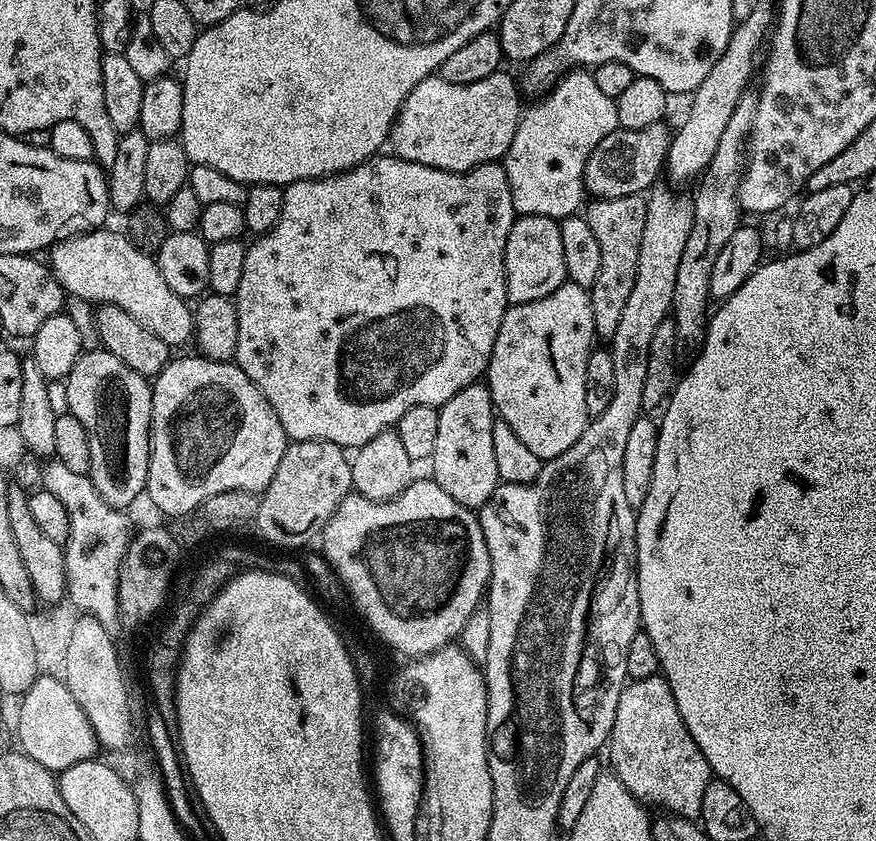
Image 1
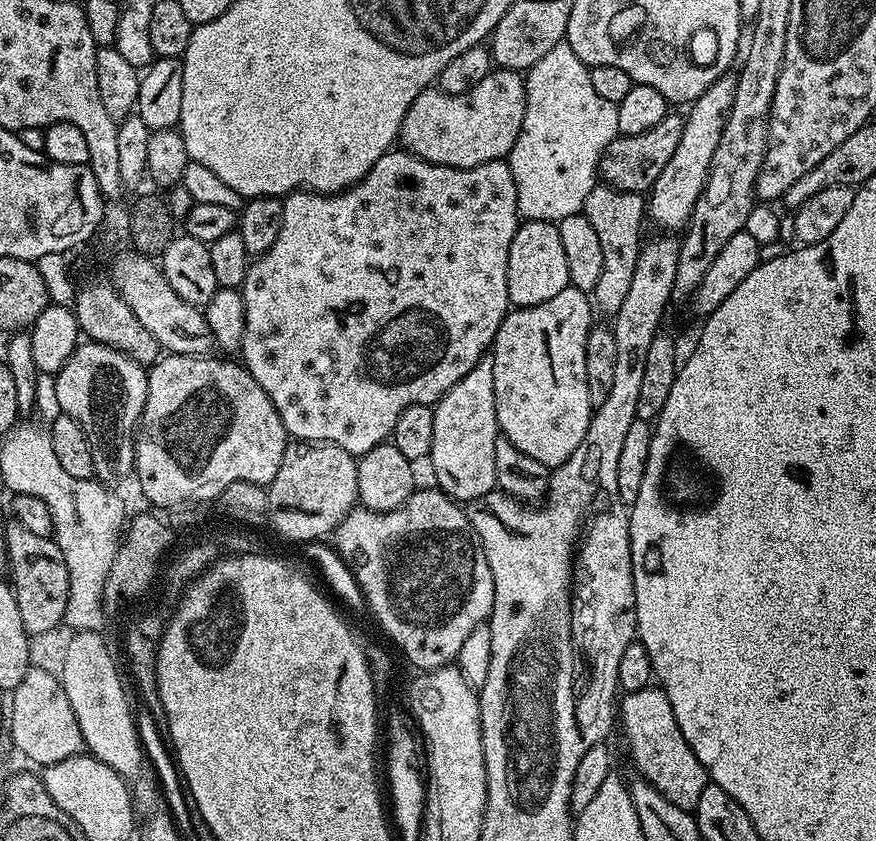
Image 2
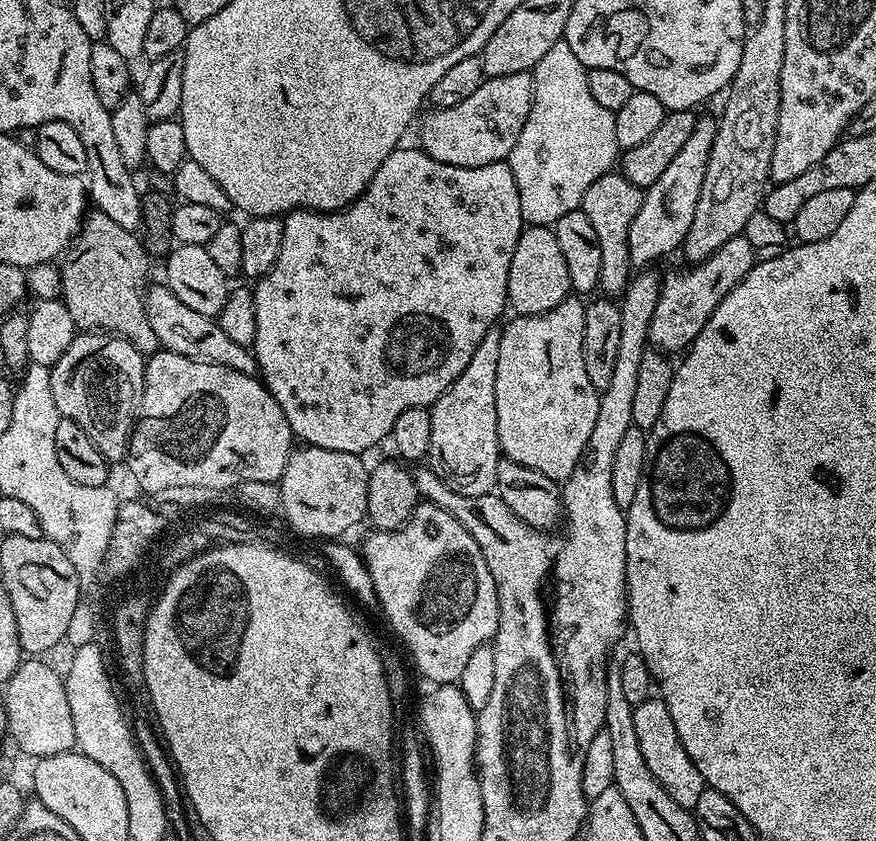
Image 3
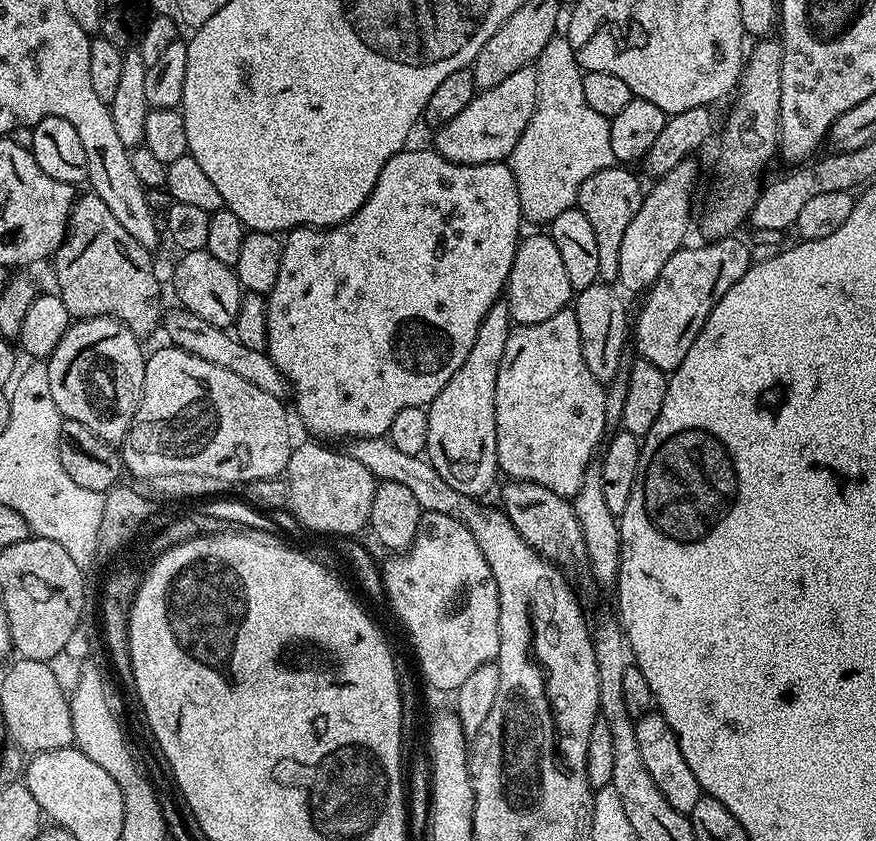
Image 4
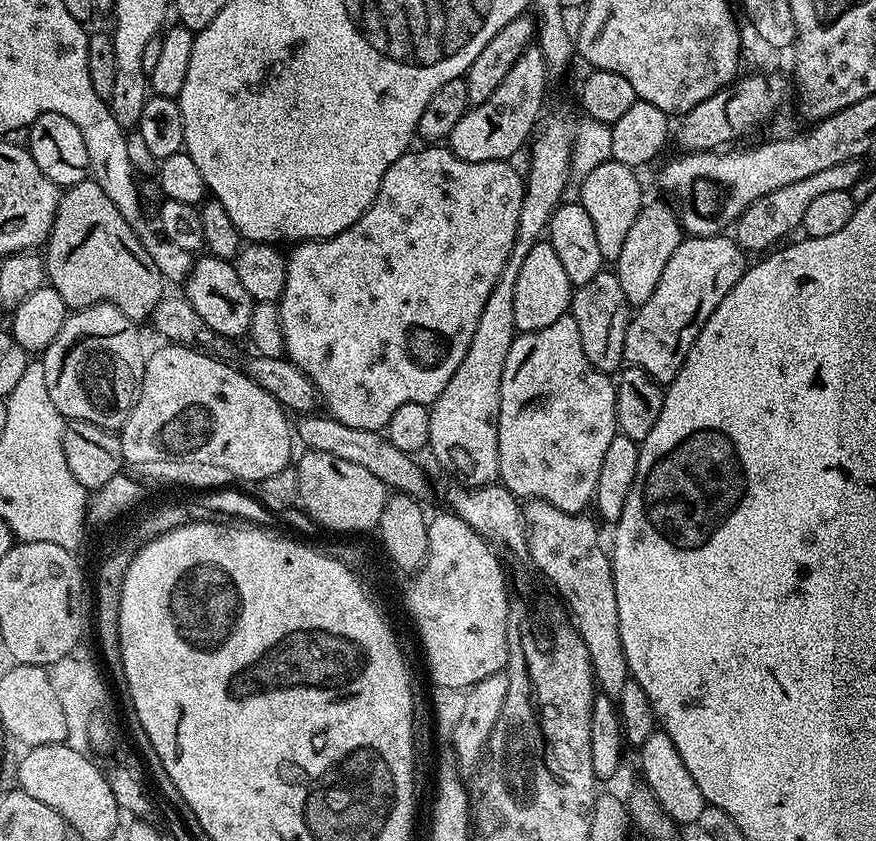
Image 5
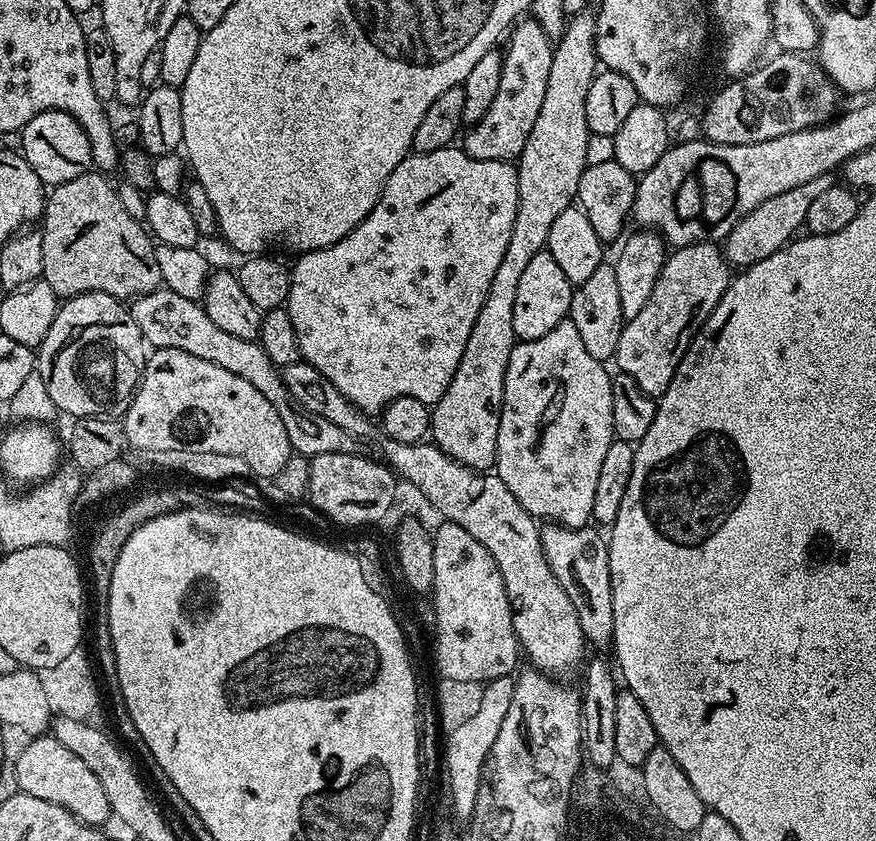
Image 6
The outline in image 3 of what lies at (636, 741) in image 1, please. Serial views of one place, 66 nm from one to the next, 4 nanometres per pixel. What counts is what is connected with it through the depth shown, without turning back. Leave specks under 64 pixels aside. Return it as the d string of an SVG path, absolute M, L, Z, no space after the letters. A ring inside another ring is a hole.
M653 698L633 707L634 730L638 734L638 746L642 746L642 758L646 766L650 766L650 774L658 778L662 790L678 802L678 806L695 809L698 797L702 795L705 782L702 774L698 774L698 766L690 762L690 754L686 754L686 746L678 738L678 730L674 730L674 718L670 718L670 710L664 701Z

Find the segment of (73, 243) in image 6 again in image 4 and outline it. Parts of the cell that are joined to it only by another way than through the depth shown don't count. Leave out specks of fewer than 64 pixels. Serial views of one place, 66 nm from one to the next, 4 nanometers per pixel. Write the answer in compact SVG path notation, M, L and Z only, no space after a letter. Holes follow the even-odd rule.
M95 192L77 195L68 219L68 231L51 257L50 265L56 271L55 291L62 298L69 317L76 320L89 320L91 316L113 316L122 321L138 338L145 338L152 331L157 331L162 320L160 308L160 280L156 277L156 268L152 265L153 253L143 248L114 218L114 213L106 207L106 202L98 198Z

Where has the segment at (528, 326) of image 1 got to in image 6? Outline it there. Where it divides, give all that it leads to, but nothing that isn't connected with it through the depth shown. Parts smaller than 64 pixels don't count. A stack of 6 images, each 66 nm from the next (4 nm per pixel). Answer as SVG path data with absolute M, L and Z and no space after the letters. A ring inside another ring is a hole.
M570 319L558 322L550 334L542 334L542 338L533 340L522 340L517 342L514 350L510 354L510 362L506 366L504 375L504 401L502 402L502 414L498 422L498 446L496 447L496 463L494 465L495 475L506 482L506 490L518 498L518 502L531 516L539 518L544 522L561 524L564 528L582 528L592 520L594 510L594 493L598 487L598 473L602 467L602 461L606 450L610 450L614 433L614 394L612 393L612 376L607 372L605 365L598 358L590 358L586 354L586 346L582 343L582 338L578 335L578 330L574 327L574 322Z

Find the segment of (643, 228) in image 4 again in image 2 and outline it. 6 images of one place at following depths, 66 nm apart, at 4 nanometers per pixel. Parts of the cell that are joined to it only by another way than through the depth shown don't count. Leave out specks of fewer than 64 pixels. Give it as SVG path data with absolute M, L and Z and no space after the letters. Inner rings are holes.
M735 75L719 76L697 100L691 101L687 109L689 112L684 116L682 142L678 142L670 162L666 162L662 174L658 174L658 182L654 182L646 200L647 219L651 223L653 220L665 233L672 234L683 229L692 218L694 206L702 194L704 183L708 181L710 162L714 162L714 150L718 150L726 118L730 118L730 106L734 106L735 89Z

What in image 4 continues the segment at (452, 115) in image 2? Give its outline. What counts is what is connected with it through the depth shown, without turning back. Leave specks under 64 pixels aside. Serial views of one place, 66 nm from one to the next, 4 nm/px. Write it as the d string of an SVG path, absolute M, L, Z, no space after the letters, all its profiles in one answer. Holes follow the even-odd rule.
M535 67L514 70L510 78L502 78L502 82L493 88L477 91L462 114L454 114L450 122L435 129L435 151L455 164L494 164L507 161L514 146L518 146L518 138L522 138L522 130L526 130L534 114L537 98L538 78Z

